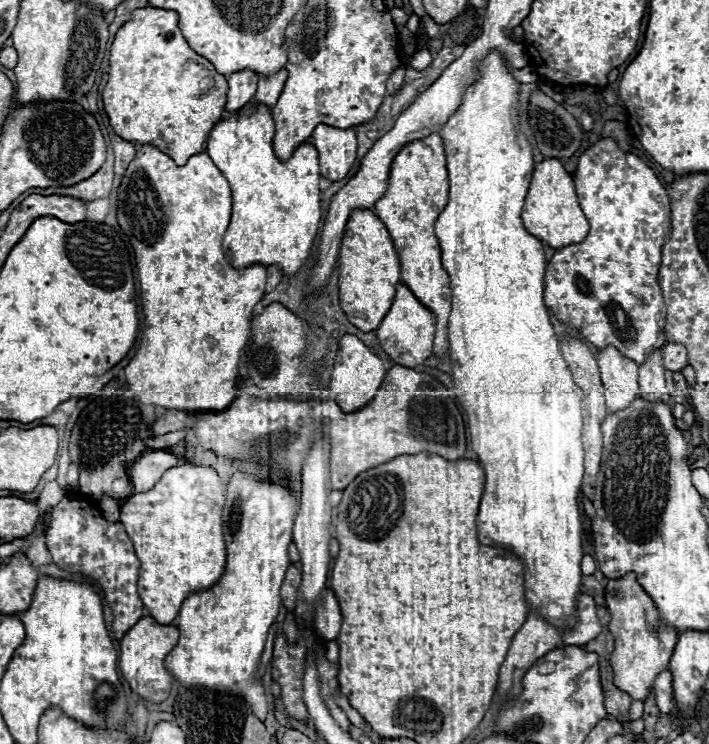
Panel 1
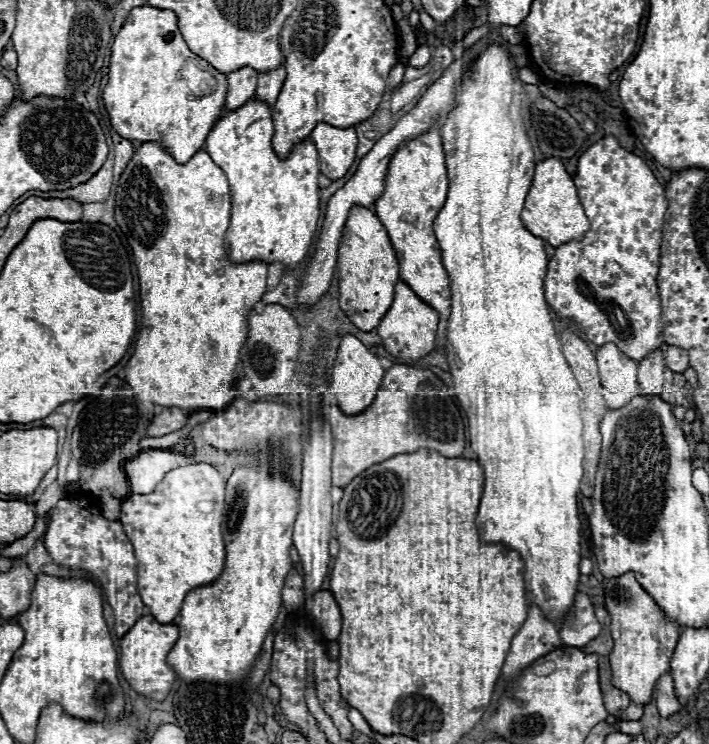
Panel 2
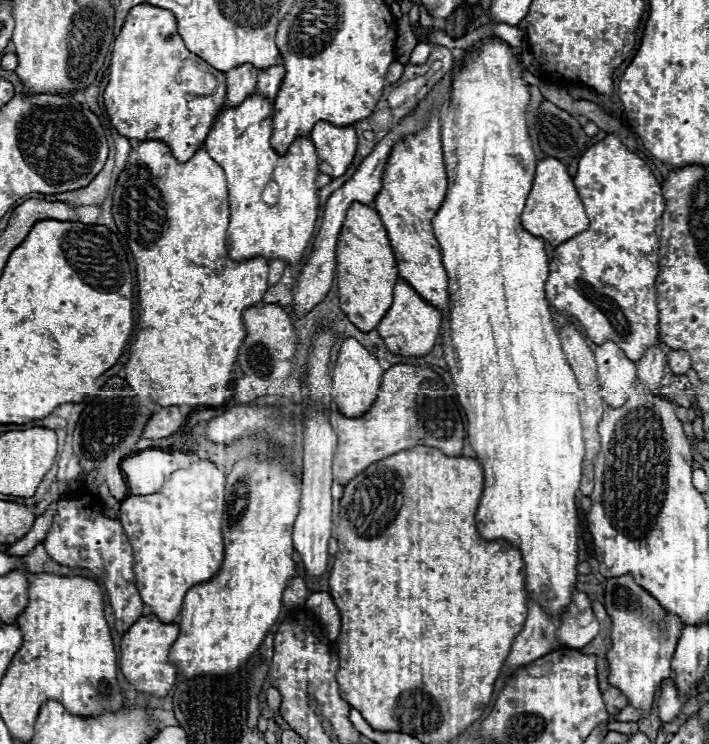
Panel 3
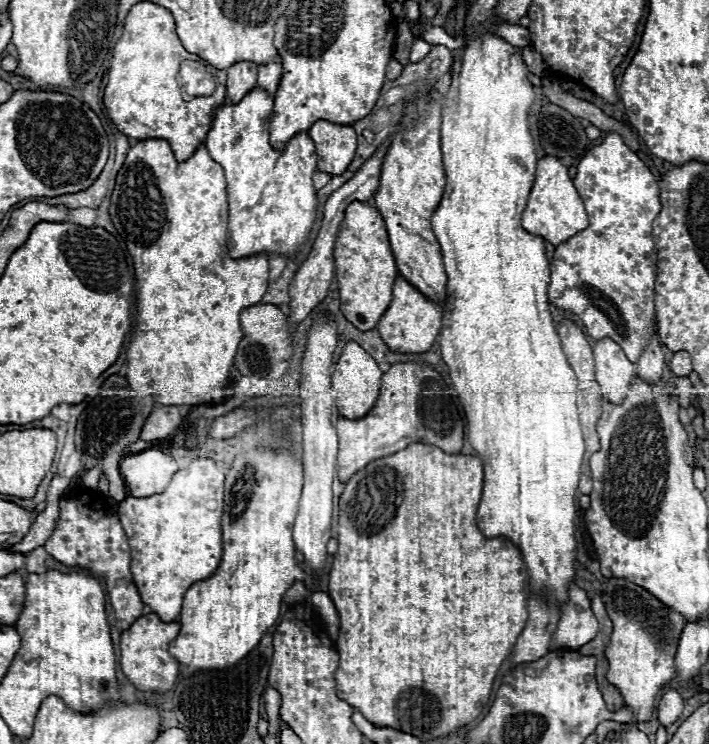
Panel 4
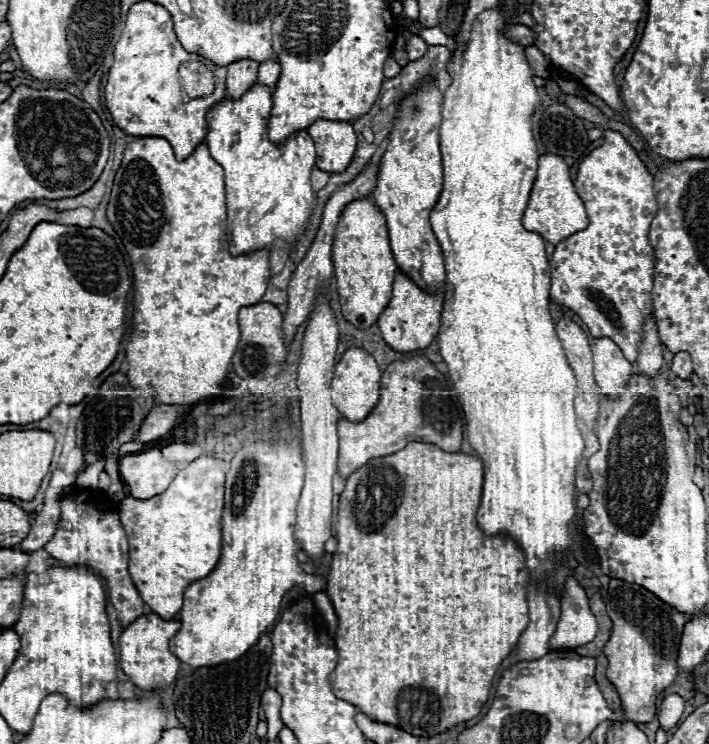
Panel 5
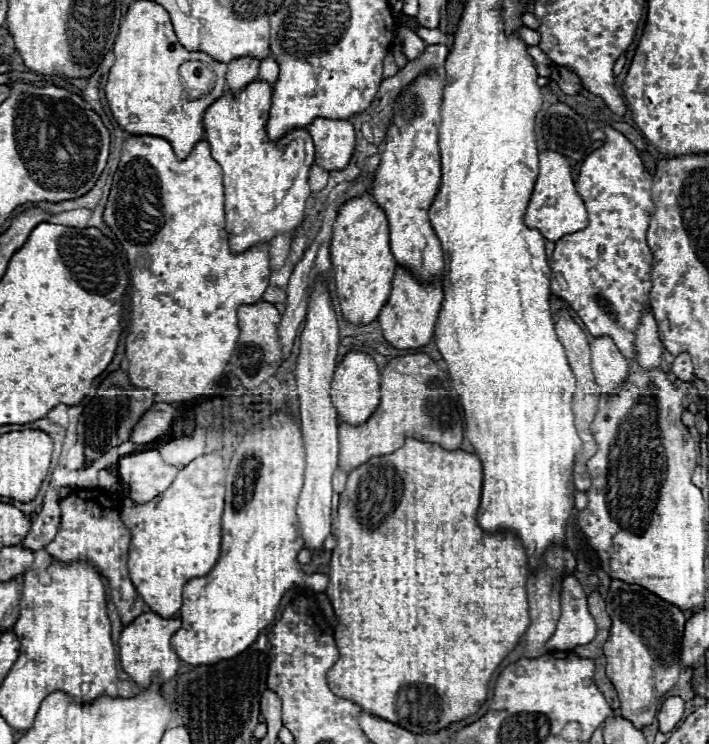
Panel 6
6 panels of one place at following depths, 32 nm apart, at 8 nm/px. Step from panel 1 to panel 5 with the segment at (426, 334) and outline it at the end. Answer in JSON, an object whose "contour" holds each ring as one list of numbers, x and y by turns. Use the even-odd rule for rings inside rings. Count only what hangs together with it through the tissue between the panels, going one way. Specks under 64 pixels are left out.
{"contour":[[402,270,396,272,392,298,384,312,378,318,378,326,382,332,382,338,398,352,410,352,410,350,422,350,428,348,434,340,440,324,440,312,442,312,442,294,440,292,428,292,414,284]]}

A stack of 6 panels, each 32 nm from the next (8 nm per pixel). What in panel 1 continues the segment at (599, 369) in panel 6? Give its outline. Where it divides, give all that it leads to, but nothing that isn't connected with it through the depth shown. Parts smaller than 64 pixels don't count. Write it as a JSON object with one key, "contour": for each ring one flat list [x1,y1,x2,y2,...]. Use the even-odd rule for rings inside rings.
{"contour":[[606,346,598,352,598,366,610,412,626,408,634,398,640,396,638,364,634,360,626,358,614,346]]}

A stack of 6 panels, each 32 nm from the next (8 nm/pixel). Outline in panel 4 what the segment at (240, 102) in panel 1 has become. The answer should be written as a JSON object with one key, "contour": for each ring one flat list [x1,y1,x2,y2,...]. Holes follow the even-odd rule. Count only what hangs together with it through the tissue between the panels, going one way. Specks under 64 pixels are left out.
{"contour":[[238,62,228,68,226,80,226,98,230,102,240,102,254,86,256,86,258,64,254,62]]}

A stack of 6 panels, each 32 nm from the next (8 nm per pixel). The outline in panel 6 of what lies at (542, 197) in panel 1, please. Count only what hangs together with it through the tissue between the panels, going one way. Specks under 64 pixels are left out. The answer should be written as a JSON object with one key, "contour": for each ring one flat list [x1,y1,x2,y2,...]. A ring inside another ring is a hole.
{"contour":[[552,150,540,152,540,174,534,184,534,192,532,192,524,222,528,228,536,228,544,238,552,242,558,242,562,236,586,228,588,224,586,208,580,194,576,192,576,186,572,180,572,166,562,154]]}

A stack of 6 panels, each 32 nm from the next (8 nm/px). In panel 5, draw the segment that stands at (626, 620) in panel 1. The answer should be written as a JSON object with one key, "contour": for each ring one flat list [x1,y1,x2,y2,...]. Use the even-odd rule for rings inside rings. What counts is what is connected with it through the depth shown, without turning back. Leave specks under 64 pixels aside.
{"contour":[[618,578,610,580,606,610,612,618,612,634,604,646,604,654,608,658,606,676,620,694,626,718,636,726,648,724,656,716,658,698,678,678,680,670,676,666,676,658,686,616,656,598,646,588]]}

